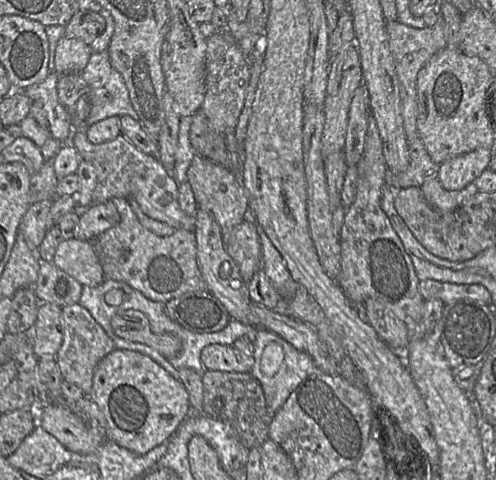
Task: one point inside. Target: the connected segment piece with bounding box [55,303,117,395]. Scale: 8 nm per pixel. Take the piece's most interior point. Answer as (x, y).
(85, 342)

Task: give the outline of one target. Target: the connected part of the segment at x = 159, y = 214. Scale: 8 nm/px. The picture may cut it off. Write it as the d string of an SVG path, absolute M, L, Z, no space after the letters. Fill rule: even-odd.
M75 129L70 143L81 158L91 163L96 170L97 183L93 192L93 204L105 203L113 198L134 199L149 217L176 229L194 232L195 216L184 213L178 203L179 182L166 171L157 157L142 152L122 135L94 144L86 137L85 129Z

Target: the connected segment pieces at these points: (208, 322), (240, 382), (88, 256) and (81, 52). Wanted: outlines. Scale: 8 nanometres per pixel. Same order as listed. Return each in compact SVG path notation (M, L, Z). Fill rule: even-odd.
M208 289L171 298L164 309L172 321L193 333L218 332L231 320L225 306Z
M206 370L202 375L203 411L229 423L243 446L261 448L269 439L269 414L260 382L251 373Z
M75 238L62 241L56 249L52 263L83 287L96 287L105 280L99 257L90 241Z
M65 36L53 47L53 71L56 74L80 73L90 56L90 45L81 39Z

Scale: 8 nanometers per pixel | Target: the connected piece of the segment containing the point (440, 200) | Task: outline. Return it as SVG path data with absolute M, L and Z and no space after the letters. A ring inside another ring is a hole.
M437 178L426 181L421 188L427 202L440 211L451 211L458 208L479 191L473 183L461 190L450 191L444 188Z

